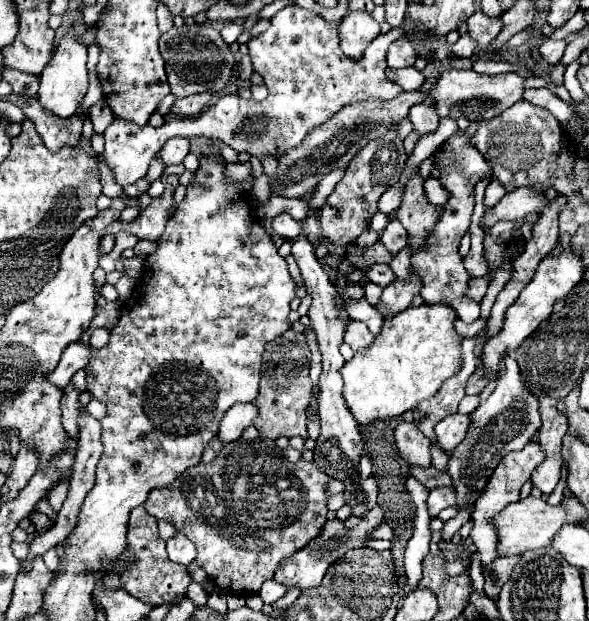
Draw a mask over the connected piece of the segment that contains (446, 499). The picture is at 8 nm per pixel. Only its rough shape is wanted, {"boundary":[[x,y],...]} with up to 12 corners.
{"boundary":[[439,486],[429,492],[427,512],[435,518],[455,506],[455,488]]}

